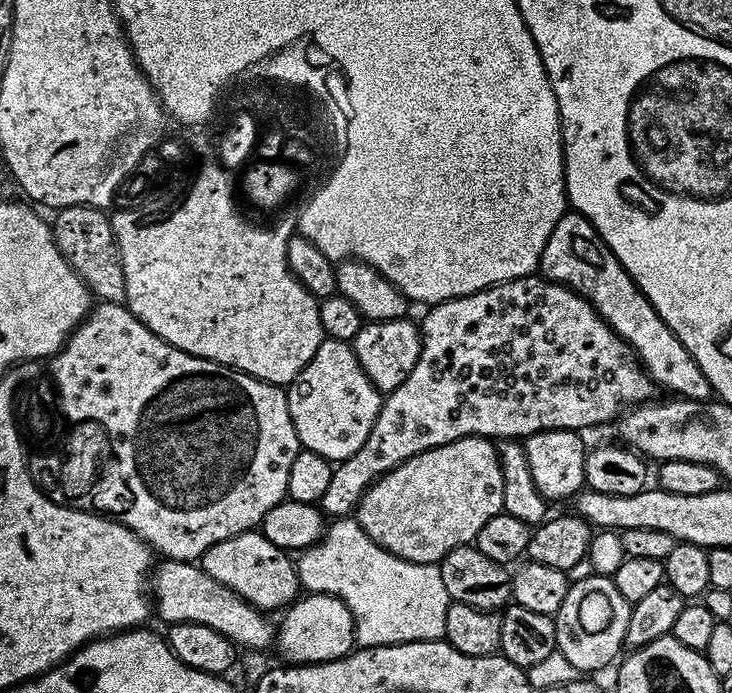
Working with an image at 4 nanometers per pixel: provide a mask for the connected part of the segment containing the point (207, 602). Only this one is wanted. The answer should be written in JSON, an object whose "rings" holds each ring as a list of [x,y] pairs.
{"rings":[[[161,559],[150,576],[150,596],[154,601],[154,612],[165,620],[165,625],[201,624],[218,630],[244,648],[268,648],[274,644],[274,624],[267,620],[265,613],[246,602],[234,590],[222,586],[215,578],[210,578],[199,563],[187,560]]]}

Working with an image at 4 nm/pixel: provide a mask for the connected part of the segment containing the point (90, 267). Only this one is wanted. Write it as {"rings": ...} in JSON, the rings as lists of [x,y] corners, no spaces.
{"rings":[[[79,204],[61,208],[55,213],[55,216],[56,221],[53,219],[50,224],[52,237],[62,258],[66,258],[68,265],[76,271],[76,277],[97,301],[105,304],[124,304],[126,301],[126,274],[122,274],[120,247],[116,245],[116,235],[112,229],[111,221],[108,220],[107,211],[103,208],[91,208],[85,204]]]}

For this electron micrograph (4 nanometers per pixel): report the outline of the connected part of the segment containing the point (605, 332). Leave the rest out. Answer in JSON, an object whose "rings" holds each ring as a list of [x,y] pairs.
{"rings":[[[539,274],[523,276],[517,280],[507,280],[504,284],[495,284],[478,290],[474,294],[444,300],[440,304],[431,305],[425,312],[428,313],[425,314],[424,321],[419,321],[418,324],[420,353],[418,362],[414,362],[414,370],[410,370],[406,382],[402,382],[402,386],[398,386],[398,390],[389,392],[383,397],[380,413],[366,442],[362,442],[362,450],[358,450],[350,458],[339,461],[333,467],[330,486],[326,486],[326,494],[322,494],[322,498],[318,501],[319,507],[329,517],[351,517],[360,504],[361,496],[373,482],[379,480],[381,476],[385,476],[390,470],[394,470],[402,462],[409,460],[411,456],[417,456],[431,448],[446,446],[450,442],[467,436],[495,438],[497,441],[523,441],[525,438],[533,436],[535,432],[549,432],[559,428],[585,430],[584,428],[592,428],[595,424],[604,424],[607,420],[615,421],[625,411],[626,406],[649,403],[656,396],[655,392],[658,392],[657,385],[637,358],[636,351],[597,314],[589,300],[582,299],[574,289],[567,288],[565,284],[555,284],[552,280],[546,280]]]}

